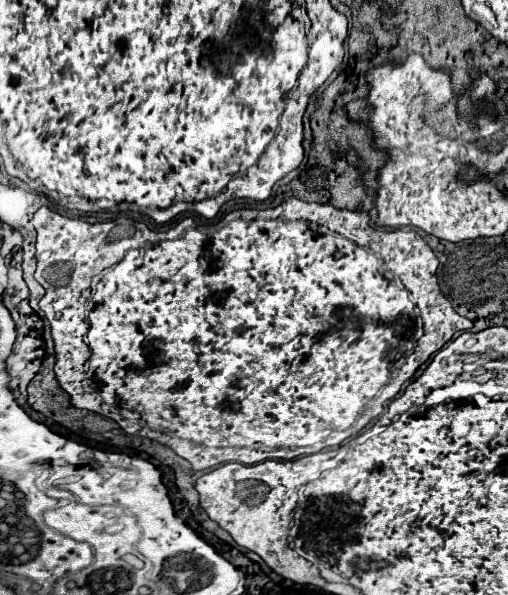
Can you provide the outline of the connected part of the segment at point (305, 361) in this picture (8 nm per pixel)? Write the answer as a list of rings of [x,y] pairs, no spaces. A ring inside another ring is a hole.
[[[296,197],[280,203],[274,209],[239,209],[224,216],[213,224],[212,233],[200,231],[192,218],[182,220],[177,227],[168,233],[156,233],[144,227],[144,223],[136,223],[128,219],[126,230],[114,226],[113,221],[94,224],[80,219],[68,219],[50,207],[40,207],[34,213],[34,227],[38,231],[36,241],[36,281],[42,283],[46,295],[40,299],[38,307],[44,311],[46,319],[52,327],[54,337],[54,373],[60,387],[72,397],[72,405],[80,409],[88,409],[100,413],[104,417],[116,417],[116,423],[130,435],[142,435],[142,427],[152,431],[166,433],[164,445],[174,449],[180,457],[190,461],[192,469],[204,471],[222,463],[240,461],[244,465],[252,465],[260,459],[252,457],[252,449],[276,451],[276,449],[296,449],[296,447],[312,447],[322,443],[324,449],[336,447],[352,435],[358,435],[360,429],[376,419],[384,403],[396,397],[400,387],[416,373],[416,369],[430,359],[432,353],[440,351],[458,331],[472,329],[472,321],[458,315],[452,303],[440,293],[438,285],[438,257],[428,247],[428,243],[414,231],[398,229],[386,231],[370,225],[366,213],[336,209],[332,205],[306,203]],[[121,236],[121,240],[110,239]],[[108,407],[118,413],[110,413]]]

